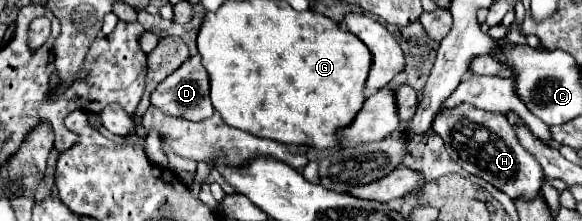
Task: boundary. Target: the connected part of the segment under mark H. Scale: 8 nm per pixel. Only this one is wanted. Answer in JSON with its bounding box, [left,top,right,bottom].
[432,105,544,199]

